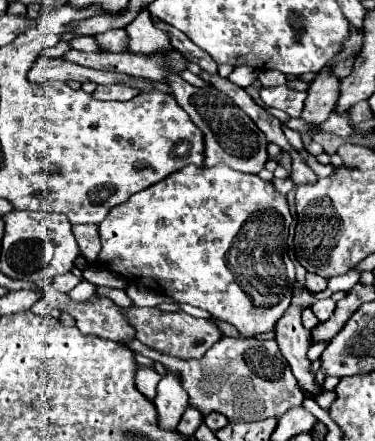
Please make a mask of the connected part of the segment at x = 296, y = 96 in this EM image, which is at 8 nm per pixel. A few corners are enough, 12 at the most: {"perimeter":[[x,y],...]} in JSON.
{"perimeter":[[262,87],[264,105],[300,117],[306,93]]}

